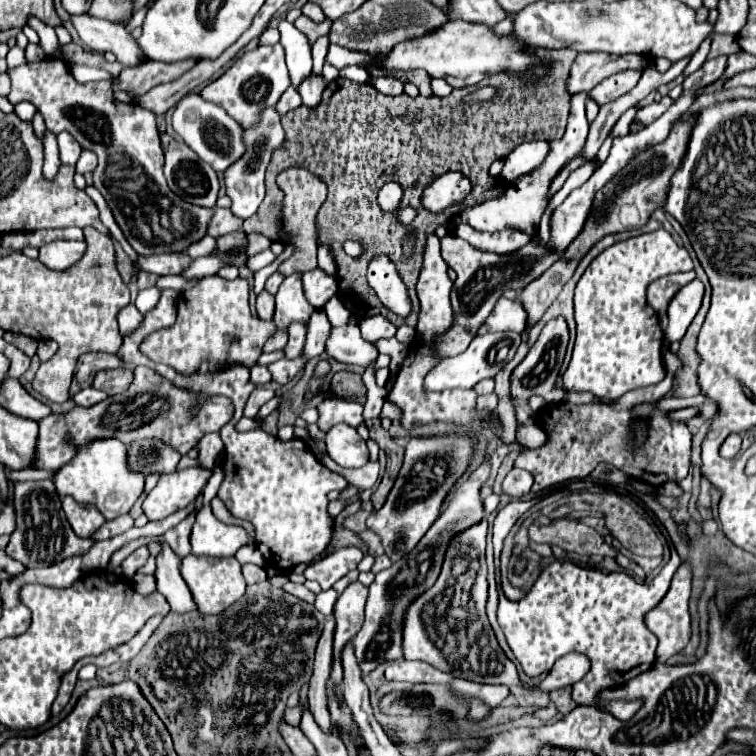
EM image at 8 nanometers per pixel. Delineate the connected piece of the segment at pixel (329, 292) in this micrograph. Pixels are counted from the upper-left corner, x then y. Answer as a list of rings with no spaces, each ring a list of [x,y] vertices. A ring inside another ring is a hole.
[[[315,268],[311,272],[307,272],[305,276],[305,296],[309,300],[309,304],[317,310],[321,310],[329,298],[333,298],[337,294],[337,282],[333,276],[325,274],[321,268]]]

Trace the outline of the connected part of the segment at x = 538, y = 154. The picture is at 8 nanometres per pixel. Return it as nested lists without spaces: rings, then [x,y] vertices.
[[[535,140],[535,142],[519,144],[505,158],[505,166],[503,166],[501,178],[507,180],[507,182],[513,182],[521,174],[527,174],[529,170],[535,170],[535,166],[539,166],[543,162],[543,158],[547,158],[547,154],[549,154],[549,144],[547,142]]]

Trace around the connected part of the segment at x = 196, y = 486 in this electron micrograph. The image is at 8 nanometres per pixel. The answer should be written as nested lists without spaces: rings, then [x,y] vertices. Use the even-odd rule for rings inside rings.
[[[185,468],[163,474],[143,502],[145,516],[149,520],[163,520],[173,512],[187,508],[201,496],[211,474],[213,472],[205,468]]]

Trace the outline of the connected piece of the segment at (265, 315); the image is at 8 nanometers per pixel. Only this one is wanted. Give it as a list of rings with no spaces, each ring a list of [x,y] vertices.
[[[263,290],[261,294],[257,294],[257,314],[259,314],[259,318],[261,320],[271,320],[273,310],[275,310],[273,296],[267,290]]]

